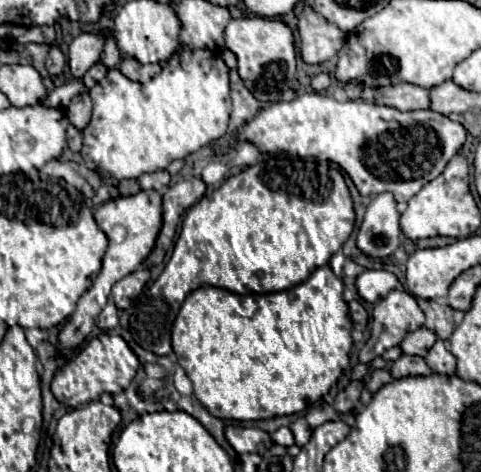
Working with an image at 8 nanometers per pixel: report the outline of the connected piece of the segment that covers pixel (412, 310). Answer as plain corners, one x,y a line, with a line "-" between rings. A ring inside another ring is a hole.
392,289
372,313
372,335
362,347
360,363
370,363
386,349
400,345
406,333
424,325
424,313
416,299
404,289

